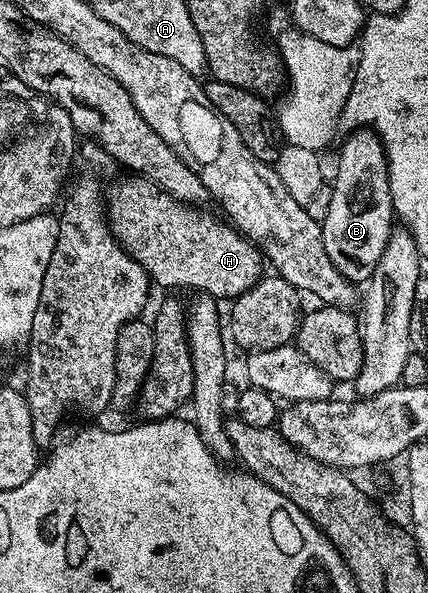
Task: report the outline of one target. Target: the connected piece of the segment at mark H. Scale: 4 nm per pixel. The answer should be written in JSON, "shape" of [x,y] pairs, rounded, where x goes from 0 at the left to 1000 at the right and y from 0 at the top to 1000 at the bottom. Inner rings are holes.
{"shape":[[[306,295],[306,304],[285,304],[276,319],[252,331],[252,369],[257,391],[294,427],[327,449],[362,481],[379,486],[458,486],[458,492],[500,501],[512,509],[544,509],[584,492],[617,464],[617,433],[603,413],[575,403],[554,384],[526,369],[498,364],[491,358],[470,358],[470,349],[425,342],[369,310],[339,297]]]}

